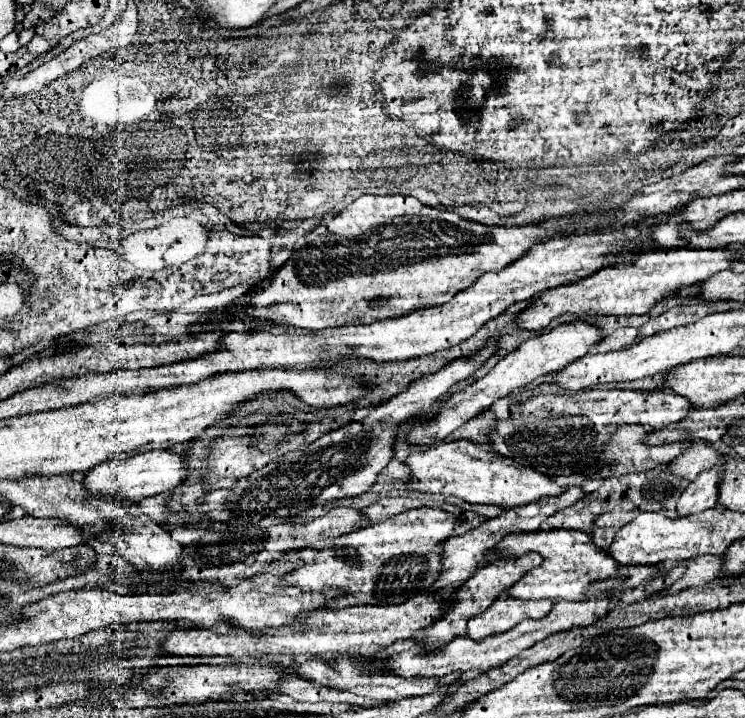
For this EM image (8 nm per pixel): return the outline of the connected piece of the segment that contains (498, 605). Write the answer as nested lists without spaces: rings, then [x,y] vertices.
[[[510,595],[500,597],[486,611],[468,619],[468,637],[480,641],[488,635],[504,633],[524,619],[542,619],[550,611],[550,607],[554,607],[550,599],[524,601]]]

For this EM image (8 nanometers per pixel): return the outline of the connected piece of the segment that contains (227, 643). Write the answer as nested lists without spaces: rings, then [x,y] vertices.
[[[416,595],[414,599],[408,599],[406,603],[400,605],[356,605],[356,607],[346,607],[346,609],[324,609],[324,611],[314,611],[308,615],[308,625],[302,627],[300,623],[292,627],[280,627],[280,629],[270,629],[270,631],[244,631],[244,629],[190,629],[190,631],[174,631],[162,641],[162,649],[170,655],[226,655],[232,659],[242,659],[242,657],[262,657],[262,655],[308,655],[308,657],[324,657],[330,659],[332,655],[362,655],[370,657],[376,655],[378,651],[386,649],[392,645],[396,639],[412,639],[414,631],[428,627],[432,621],[436,621],[442,615],[442,599],[440,597],[430,597],[430,595]]]

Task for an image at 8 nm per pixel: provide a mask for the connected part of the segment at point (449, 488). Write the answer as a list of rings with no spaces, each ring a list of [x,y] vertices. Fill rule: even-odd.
[[[466,439],[428,447],[426,451],[414,451],[408,455],[406,465],[410,467],[410,481],[404,483],[408,489],[454,495],[468,503],[492,503],[502,509],[512,509],[560,493],[560,487],[556,487],[546,475],[530,467],[518,467],[512,459],[498,453],[492,455],[492,451],[480,443]]]

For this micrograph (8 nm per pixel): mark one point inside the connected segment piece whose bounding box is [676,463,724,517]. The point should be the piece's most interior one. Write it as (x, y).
(701, 494)

